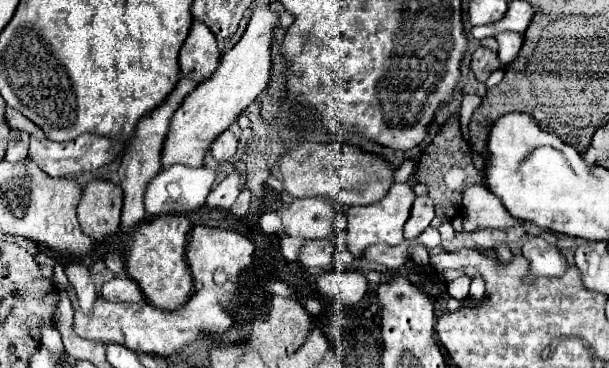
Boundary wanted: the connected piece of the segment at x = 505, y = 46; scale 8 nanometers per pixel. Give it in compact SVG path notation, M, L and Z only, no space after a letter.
M502 32L496 36L498 40L498 58L500 66L506 68L510 60L514 60L520 52L520 44L524 44L524 34L518 32Z

